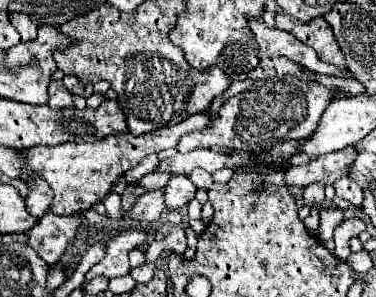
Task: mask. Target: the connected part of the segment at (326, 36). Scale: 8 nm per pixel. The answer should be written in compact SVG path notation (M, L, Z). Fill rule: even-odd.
M316 17L308 23L294 23L290 33L306 43L308 47L312 47L318 57L326 63L336 63L336 67L346 67L346 61L344 61L344 55L336 43L336 37L332 33L332 27L326 23L324 17Z

